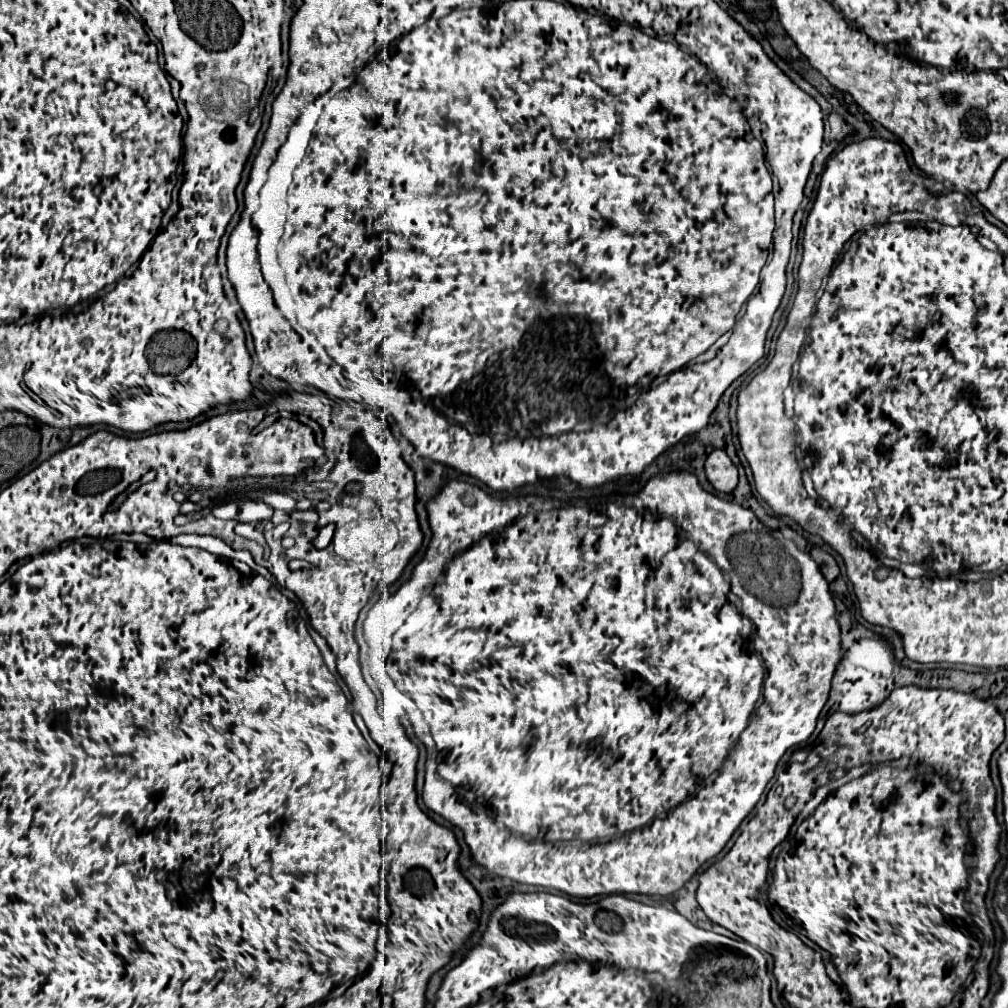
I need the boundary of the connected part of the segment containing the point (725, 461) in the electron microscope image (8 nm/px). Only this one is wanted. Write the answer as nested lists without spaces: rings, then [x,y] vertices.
[[[715,449],[705,461],[705,475],[719,493],[731,493],[737,487],[737,467],[731,463],[725,451]]]

